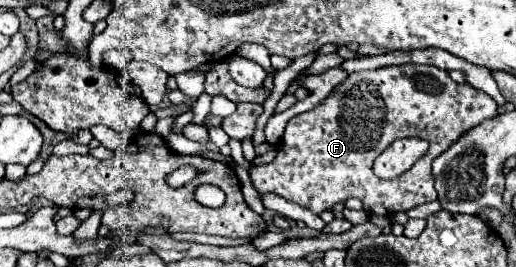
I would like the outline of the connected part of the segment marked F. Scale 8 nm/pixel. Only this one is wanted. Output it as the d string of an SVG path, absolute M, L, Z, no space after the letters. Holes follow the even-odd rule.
M391 65L375 71L351 73L347 81L337 85L319 107L301 113L287 123L285 135L281 137L279 145L279 153L283 157L281 161L285 163L269 163L261 167L261 175L265 175L265 179L271 179L277 185L271 187L267 185L269 181L265 181L263 185L259 177L259 167L255 169L255 179L251 173L251 181L255 183L255 189L259 193L275 191L277 195L283 195L287 201L293 201L315 215L321 215L323 211L329 211L335 203L345 203L351 197L359 199L369 215L393 215L397 211L409 211L417 205L437 199L437 191L433 187L431 159L441 155L441 151L445 151L445 147L449 147L449 143L453 143L453 139L463 135L469 127L475 127L475 123L481 123L497 113L499 105L489 95L479 89L473 89L467 83L455 83L447 71L433 65ZM403 137L425 139L429 143L427 155L419 159L407 173L393 181L383 181L375 177L373 161L395 139Z

